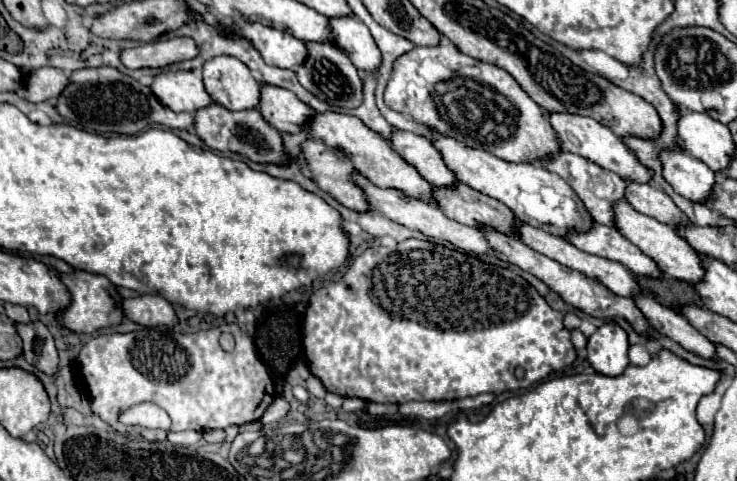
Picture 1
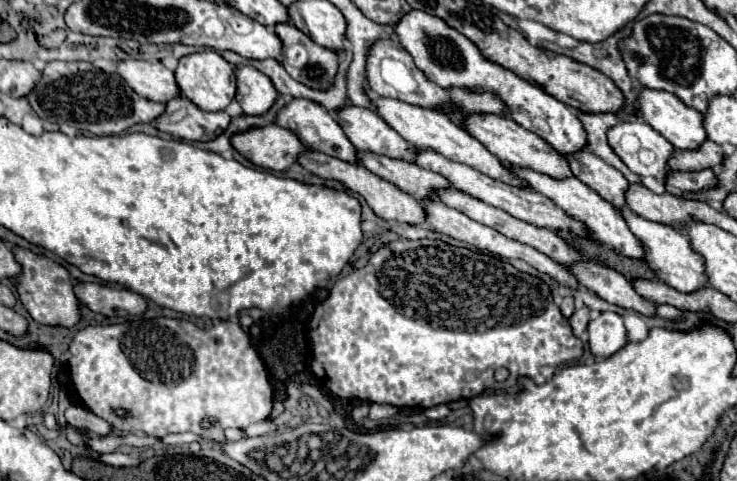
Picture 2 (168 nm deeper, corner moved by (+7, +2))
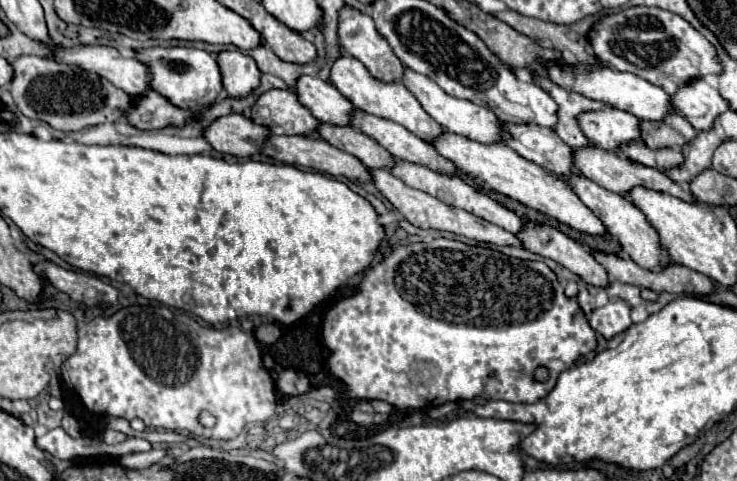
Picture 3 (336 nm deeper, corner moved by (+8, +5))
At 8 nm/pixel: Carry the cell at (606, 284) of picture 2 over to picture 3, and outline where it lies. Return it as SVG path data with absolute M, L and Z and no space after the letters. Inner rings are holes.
M524 222L524 228L516 234L520 238L522 246L530 252L536 252L544 258L552 258L558 264L566 266L570 272L578 274L586 284L592 286L606 286L608 284L608 272L604 266L600 266L588 248L574 242L560 230L548 226L548 224L528 224Z

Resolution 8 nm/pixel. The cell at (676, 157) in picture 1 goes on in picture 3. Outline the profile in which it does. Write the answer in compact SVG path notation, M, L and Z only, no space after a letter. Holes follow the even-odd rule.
M606 106L602 110L588 110L578 118L584 136L604 150L616 150L622 142L640 140L640 120L634 114Z

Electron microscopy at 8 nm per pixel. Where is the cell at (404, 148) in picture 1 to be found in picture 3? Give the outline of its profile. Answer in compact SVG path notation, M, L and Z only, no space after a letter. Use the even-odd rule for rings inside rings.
M304 74L296 80L294 92L296 92L298 102L306 106L316 120L336 124L336 126L350 124L354 106L332 84L316 76Z

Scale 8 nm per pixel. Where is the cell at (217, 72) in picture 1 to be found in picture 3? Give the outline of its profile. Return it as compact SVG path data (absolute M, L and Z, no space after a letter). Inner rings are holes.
M182 46L146 48L146 50L136 50L136 60L148 66L150 74L148 86L182 110L198 110L202 106L210 106L212 102L216 102L222 90L220 68L214 56L208 54L206 50L182 48Z

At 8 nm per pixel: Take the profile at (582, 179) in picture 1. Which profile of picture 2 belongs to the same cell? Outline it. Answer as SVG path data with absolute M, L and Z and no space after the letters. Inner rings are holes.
M471 115L467 119L467 131L477 141L481 141L493 155L497 155L503 163L507 161L509 165L521 165L525 169L545 173L553 179L573 177L573 171L569 169L569 159L563 153L551 149L551 145L545 139L541 139L537 133L529 133L527 129L521 129L521 125L517 125L511 119L497 117L497 115Z

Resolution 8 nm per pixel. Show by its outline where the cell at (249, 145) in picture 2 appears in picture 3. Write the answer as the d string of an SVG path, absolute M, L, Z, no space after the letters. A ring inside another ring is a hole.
M228 114L210 122L202 130L202 138L222 154L252 156L268 138L268 128L254 124L244 114Z

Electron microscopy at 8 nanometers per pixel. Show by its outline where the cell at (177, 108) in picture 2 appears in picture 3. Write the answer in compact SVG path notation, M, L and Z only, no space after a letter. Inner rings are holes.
M148 90L148 94L140 94L136 98L126 118L128 118L128 124L138 130L158 130L168 124L184 126L184 122L192 120L196 114L198 112L176 108L158 92Z

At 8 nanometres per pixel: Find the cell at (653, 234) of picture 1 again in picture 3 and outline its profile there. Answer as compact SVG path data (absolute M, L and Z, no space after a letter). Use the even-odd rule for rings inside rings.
M444 130L440 136L426 140L428 144L434 146L434 150L438 154L442 154L446 160L454 162L460 170L464 170L466 174L470 174L476 180L482 180L484 184L488 184L492 190L522 202L524 206L530 206L538 212L544 212L576 230L582 230L586 234L594 234L594 236L606 236L606 228L602 226L602 222L580 202L580 198L570 190L570 186L560 180L558 176L550 174L548 170L536 166L534 162L528 162L524 158L520 158L514 150L510 150L506 144L502 142L494 142L494 144L482 144L470 138L464 138L460 134L448 132Z

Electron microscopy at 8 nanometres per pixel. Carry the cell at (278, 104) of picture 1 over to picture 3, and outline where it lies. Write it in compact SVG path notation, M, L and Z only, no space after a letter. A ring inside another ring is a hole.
M224 50L216 54L216 62L228 96L244 98L260 84L260 70L248 54L242 54L240 50Z

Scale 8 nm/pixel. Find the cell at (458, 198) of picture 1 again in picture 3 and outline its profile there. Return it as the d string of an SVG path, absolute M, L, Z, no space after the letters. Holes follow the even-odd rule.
M320 122L316 132L322 140L326 140L328 144L332 144L334 148L338 148L342 152L356 156L368 168L386 168L388 170L394 164L394 156L388 154L388 150L384 150L378 142L364 136L362 132L352 130L352 126L334 126L334 124Z

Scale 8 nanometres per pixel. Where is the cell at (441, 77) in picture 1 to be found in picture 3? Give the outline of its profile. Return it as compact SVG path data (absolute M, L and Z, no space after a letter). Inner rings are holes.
M344 6L340 10L340 22L338 22L338 44L344 48L346 54L358 58L374 78L384 80L384 82L394 82L402 78L402 70L404 64L394 56L392 48L388 46L388 42L376 32L374 22L368 14L352 8L352 6Z

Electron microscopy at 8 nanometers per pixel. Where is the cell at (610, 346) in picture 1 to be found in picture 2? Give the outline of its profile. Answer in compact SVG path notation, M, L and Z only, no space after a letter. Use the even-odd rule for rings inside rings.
M601 313L589 323L589 349L595 357L611 357L625 345L627 333L623 317L617 313Z

